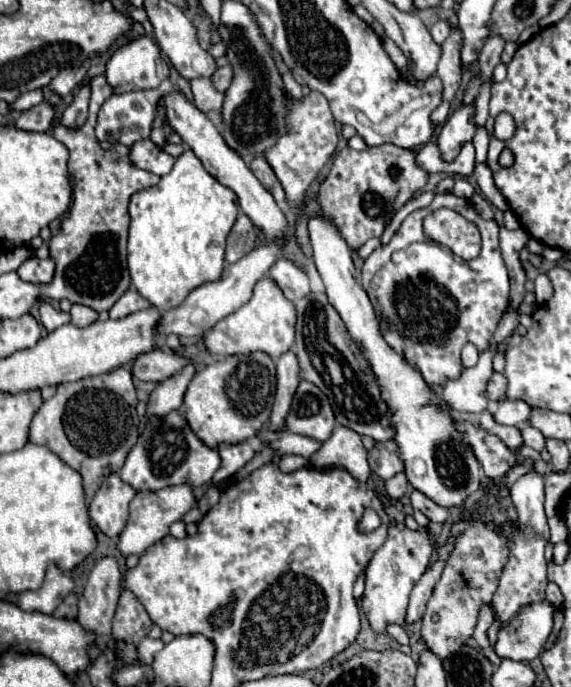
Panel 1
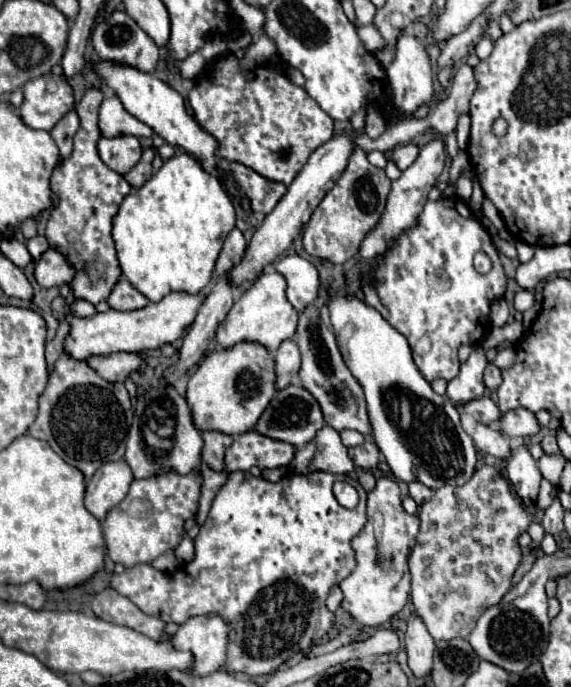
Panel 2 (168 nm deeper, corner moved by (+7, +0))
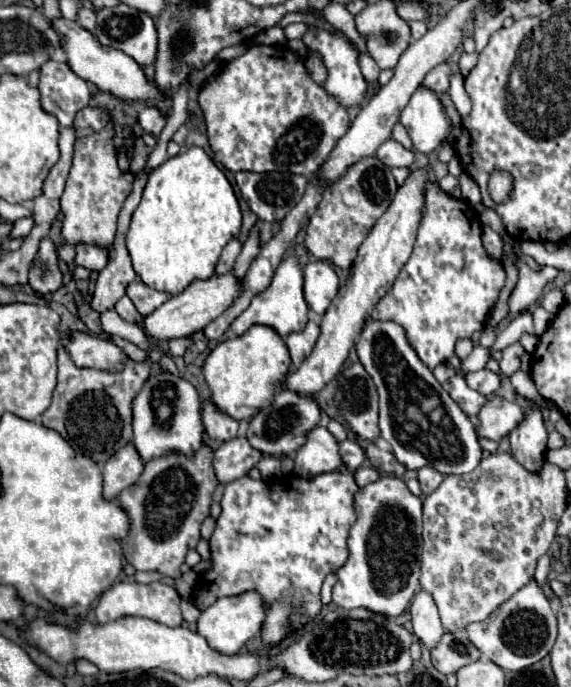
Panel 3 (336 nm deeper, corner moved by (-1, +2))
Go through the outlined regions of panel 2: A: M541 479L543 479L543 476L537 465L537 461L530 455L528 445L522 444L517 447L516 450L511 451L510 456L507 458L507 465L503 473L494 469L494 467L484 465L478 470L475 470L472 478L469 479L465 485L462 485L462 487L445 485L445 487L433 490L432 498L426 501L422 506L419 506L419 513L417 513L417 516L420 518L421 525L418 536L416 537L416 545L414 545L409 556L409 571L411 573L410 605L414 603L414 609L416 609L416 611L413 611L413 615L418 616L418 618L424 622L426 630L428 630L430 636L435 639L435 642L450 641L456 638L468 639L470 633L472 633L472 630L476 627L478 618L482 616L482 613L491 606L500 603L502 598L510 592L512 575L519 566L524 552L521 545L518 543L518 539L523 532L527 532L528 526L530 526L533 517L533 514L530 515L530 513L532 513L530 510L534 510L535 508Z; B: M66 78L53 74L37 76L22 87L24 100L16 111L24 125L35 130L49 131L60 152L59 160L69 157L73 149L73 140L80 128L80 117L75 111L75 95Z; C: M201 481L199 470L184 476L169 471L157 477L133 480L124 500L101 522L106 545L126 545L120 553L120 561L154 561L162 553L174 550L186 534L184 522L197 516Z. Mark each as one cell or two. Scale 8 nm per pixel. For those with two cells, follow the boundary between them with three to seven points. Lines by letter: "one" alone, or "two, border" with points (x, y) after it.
A: two, border (503, 472), (515, 494), (530, 509)
B: two, border (74, 108), (61, 119), (49, 131)
C: one

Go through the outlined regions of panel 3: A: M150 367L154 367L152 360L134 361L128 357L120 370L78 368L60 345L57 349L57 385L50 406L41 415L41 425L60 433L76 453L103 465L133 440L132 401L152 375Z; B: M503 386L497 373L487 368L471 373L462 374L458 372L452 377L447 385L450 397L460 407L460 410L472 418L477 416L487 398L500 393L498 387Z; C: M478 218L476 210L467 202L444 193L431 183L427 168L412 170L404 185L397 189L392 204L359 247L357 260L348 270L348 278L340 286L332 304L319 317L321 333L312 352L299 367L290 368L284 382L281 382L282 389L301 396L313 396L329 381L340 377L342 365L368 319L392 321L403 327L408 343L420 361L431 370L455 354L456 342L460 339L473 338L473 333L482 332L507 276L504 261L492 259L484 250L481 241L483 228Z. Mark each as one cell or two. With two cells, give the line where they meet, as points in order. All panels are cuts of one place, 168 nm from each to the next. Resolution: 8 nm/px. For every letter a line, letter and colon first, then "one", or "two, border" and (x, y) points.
A: one
B: two, border (462, 374), (465, 382), (486, 398)
C: two, border (429, 180), (424, 186), (424, 205), (412, 250), (391, 286), (375, 303), (370, 318)

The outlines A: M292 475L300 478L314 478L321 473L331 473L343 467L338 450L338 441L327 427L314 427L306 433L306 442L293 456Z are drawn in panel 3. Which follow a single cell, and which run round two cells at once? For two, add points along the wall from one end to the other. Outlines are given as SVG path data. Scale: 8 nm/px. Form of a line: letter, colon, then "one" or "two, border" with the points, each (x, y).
A: one

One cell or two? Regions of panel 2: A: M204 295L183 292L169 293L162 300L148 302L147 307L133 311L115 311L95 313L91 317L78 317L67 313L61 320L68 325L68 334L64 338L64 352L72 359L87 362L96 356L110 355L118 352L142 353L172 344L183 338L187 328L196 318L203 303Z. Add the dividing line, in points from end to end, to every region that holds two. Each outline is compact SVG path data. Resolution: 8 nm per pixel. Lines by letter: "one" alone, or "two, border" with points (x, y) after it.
A: one

